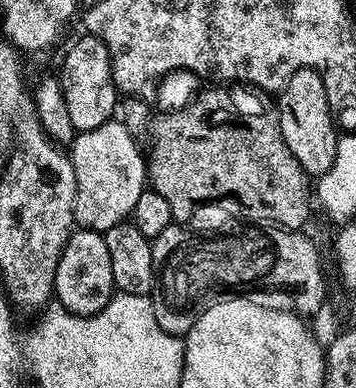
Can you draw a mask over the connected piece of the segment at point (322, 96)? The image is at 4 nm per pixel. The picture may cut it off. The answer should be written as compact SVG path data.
M299 69L290 77L283 89L279 90L278 97L280 97L278 124L282 139L286 147L290 147L294 159L298 159L298 163L309 178L319 179L330 171L334 163L338 140L338 132L336 133L335 127L332 126L334 114L326 99L326 87L320 74L314 69Z

